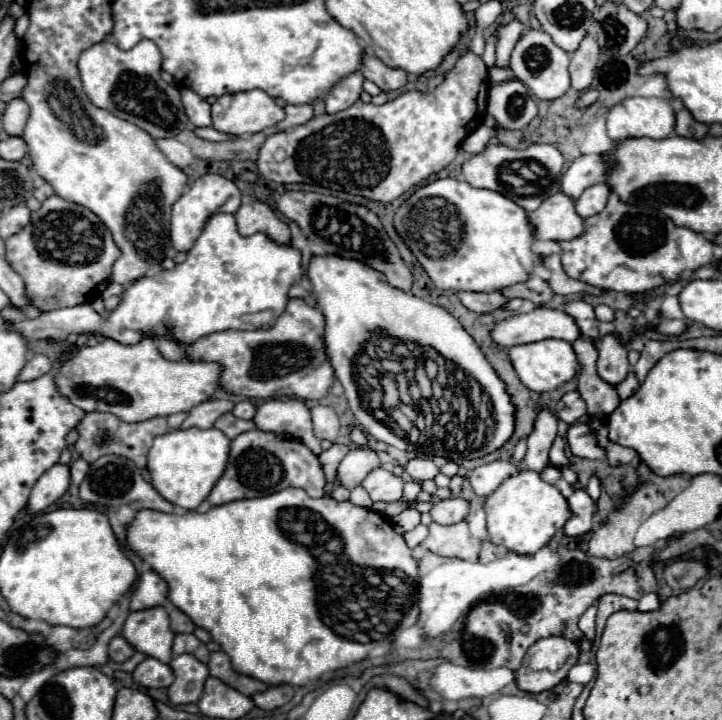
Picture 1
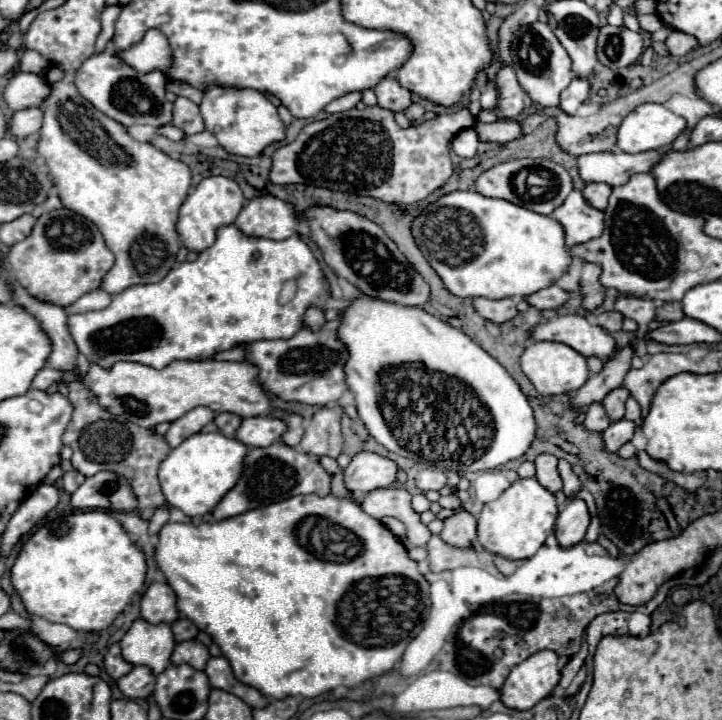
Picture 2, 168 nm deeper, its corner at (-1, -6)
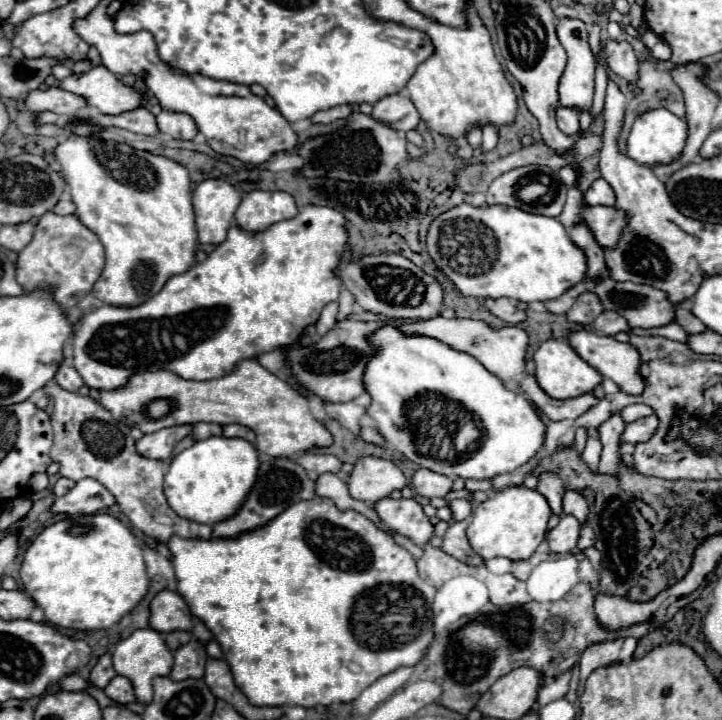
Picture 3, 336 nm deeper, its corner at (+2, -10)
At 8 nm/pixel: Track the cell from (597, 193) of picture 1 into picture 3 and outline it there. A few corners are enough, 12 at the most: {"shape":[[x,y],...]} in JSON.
{"shape":[[603,178],[585,192],[589,206],[613,206],[615,192]]}

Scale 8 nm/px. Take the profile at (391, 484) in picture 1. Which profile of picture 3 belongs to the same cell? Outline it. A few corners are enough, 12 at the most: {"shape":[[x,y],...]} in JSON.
{"shape":[[383,498],[381,522],[417,546],[433,524],[417,500]]}

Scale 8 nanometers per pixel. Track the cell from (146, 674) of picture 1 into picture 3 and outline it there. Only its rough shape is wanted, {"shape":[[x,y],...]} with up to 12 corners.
{"shape":[[115,676],[103,692],[117,704],[135,702],[127,678]]}

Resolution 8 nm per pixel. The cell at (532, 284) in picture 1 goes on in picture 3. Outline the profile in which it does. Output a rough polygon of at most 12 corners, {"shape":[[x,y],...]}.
{"shape":[[611,276],[585,278],[563,296],[545,302],[565,314],[585,292],[599,296],[635,330],[675,322],[663,290],[617,282]]}

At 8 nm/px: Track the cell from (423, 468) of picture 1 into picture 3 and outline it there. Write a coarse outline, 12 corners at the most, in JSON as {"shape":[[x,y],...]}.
{"shape":[[419,468],[413,490],[427,498],[445,496],[453,486],[449,476]]}

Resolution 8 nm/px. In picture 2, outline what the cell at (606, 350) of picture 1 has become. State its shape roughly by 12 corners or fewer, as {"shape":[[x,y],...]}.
{"shape":[[618,386],[602,400],[612,420],[624,416],[628,388]]}

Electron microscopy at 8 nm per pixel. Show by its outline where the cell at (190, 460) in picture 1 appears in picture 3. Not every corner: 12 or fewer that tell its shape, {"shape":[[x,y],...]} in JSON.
{"shape":[[213,436],[173,458],[167,502],[213,526],[239,512],[261,462]]}

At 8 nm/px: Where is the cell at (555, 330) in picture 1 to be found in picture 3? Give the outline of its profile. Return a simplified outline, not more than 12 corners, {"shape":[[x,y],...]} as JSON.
{"shape":[[591,330],[569,344],[623,392],[641,394],[641,354]]}

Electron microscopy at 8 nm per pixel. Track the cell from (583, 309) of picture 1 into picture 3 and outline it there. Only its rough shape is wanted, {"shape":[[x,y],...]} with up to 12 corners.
{"shape":[[601,312],[593,326],[599,334],[631,332],[617,312]]}

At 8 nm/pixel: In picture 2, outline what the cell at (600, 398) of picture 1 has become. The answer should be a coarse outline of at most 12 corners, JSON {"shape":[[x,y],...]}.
{"shape":[[600,402],[586,408],[584,426],[602,432],[612,424]]}

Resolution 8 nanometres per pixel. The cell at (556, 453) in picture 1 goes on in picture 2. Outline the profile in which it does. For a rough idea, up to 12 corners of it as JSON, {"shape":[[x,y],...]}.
{"shape":[[558,462],[566,496],[582,488],[568,462]]}

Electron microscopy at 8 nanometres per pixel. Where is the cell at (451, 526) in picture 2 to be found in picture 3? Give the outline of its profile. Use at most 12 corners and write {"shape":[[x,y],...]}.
{"shape":[[453,522],[443,536],[449,556],[469,566],[483,566],[465,536],[467,522]]}

